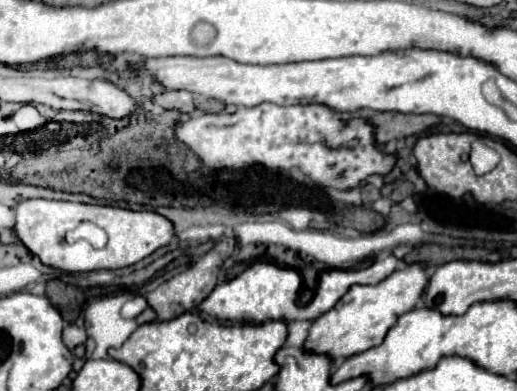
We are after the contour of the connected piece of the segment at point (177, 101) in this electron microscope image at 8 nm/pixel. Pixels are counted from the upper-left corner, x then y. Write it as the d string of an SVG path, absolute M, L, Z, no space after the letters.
M165 91L163 95L153 97L153 101L165 109L177 109L181 117L189 117L197 113L195 97L189 91Z

